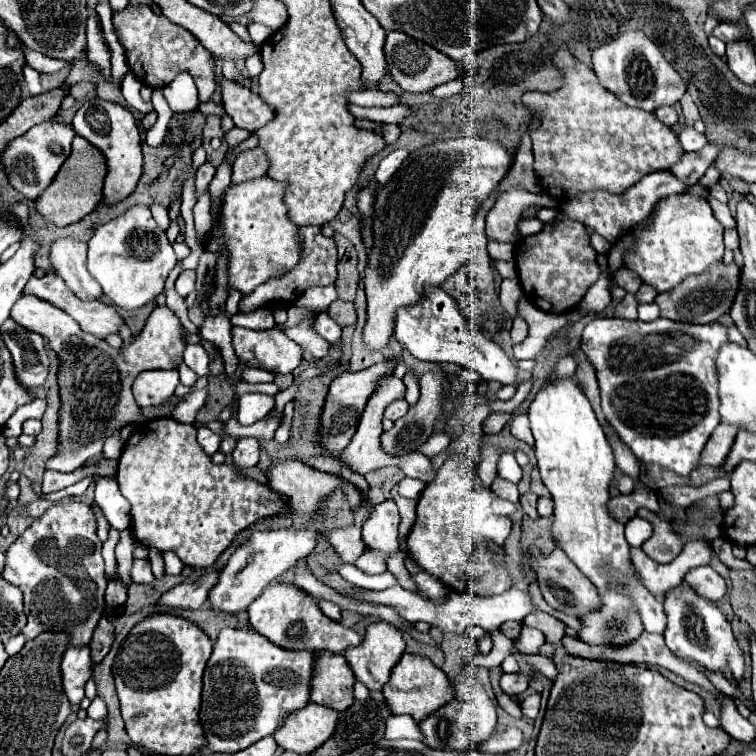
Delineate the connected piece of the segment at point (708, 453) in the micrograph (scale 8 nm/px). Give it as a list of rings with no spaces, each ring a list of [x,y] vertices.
[[[719,425],[719,427],[711,433],[711,437],[709,437],[705,449],[701,451],[699,465],[719,467],[719,463],[725,461],[725,453],[729,453],[735,435],[737,435],[737,433],[733,431],[733,427],[721,427],[721,425]]]

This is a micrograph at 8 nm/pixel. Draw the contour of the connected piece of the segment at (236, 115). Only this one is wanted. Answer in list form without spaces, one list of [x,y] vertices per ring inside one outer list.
[[[223,79],[223,105],[235,127],[247,129],[249,133],[255,133],[275,117],[273,107],[257,93],[229,79]]]

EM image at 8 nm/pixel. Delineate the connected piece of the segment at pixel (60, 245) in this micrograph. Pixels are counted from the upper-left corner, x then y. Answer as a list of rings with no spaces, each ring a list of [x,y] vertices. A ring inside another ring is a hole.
[[[57,239],[49,247],[49,263],[67,287],[83,301],[101,301],[103,291],[85,271],[87,243],[75,239]]]

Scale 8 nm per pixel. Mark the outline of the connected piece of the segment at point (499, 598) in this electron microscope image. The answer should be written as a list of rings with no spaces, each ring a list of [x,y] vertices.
[[[399,585],[383,589],[383,591],[369,591],[369,589],[353,587],[353,589],[345,591],[343,595],[347,595],[353,601],[361,601],[361,603],[373,603],[373,605],[393,607],[409,623],[425,621],[429,625],[435,625],[441,633],[465,633],[473,625],[479,625],[485,631],[495,631],[505,621],[523,621],[525,615],[529,615],[531,611],[535,611],[535,607],[531,603],[531,595],[525,593],[525,591],[517,591],[517,589],[509,589],[509,591],[505,591],[501,595],[495,595],[495,597],[479,597],[477,593],[459,593],[459,591],[453,591],[443,603],[435,603],[435,601],[431,601],[431,599],[419,595],[419,593],[405,591]]]

